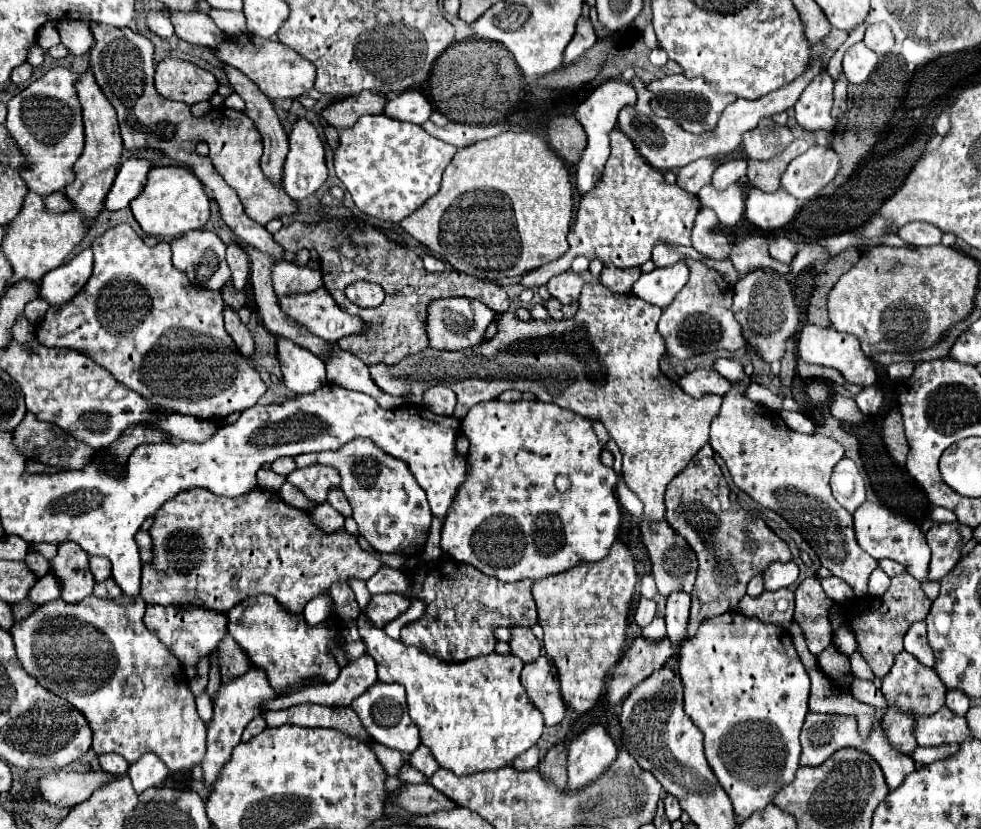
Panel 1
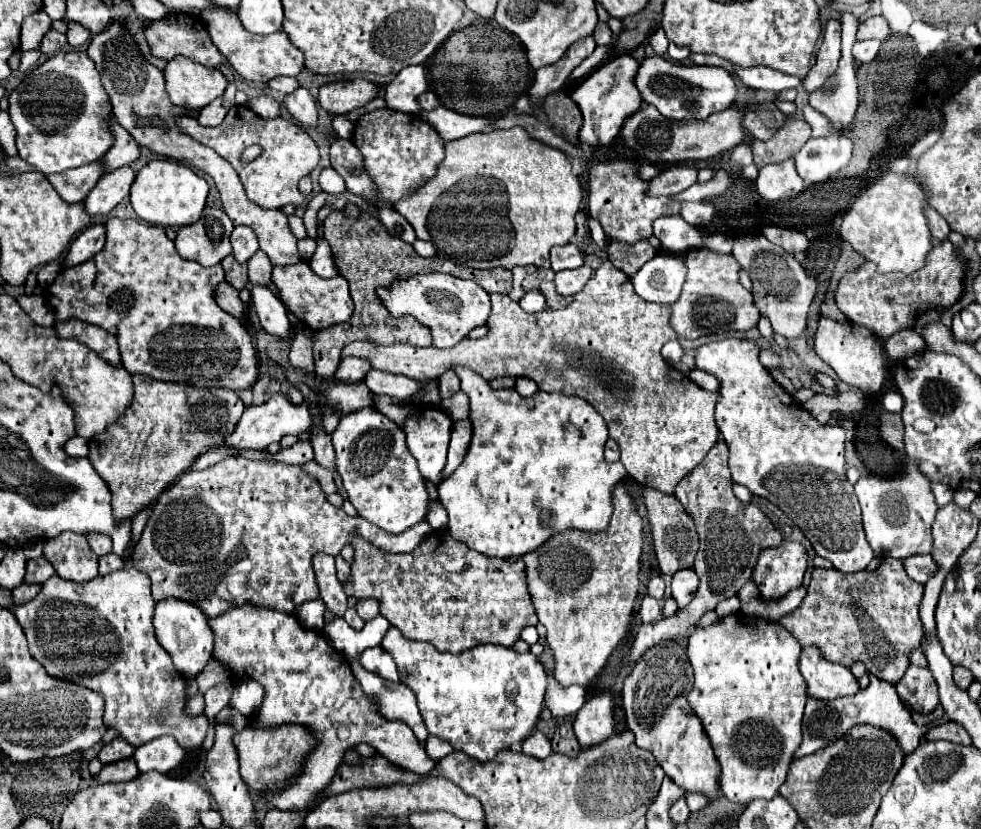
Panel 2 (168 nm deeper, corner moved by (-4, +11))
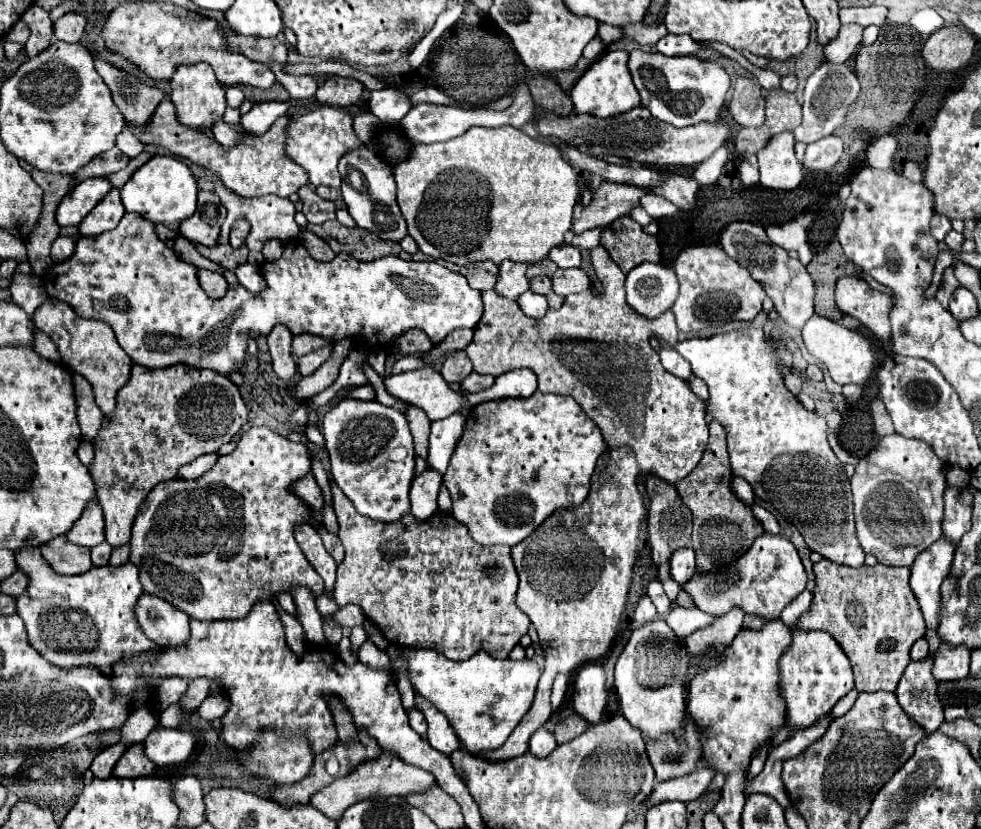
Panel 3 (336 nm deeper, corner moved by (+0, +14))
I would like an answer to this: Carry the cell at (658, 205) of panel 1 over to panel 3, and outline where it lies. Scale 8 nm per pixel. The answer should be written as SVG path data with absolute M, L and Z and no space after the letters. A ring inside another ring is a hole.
M505 260L499 266L499 278L495 284L495 292L509 300L517 300L525 290L529 290L529 280L525 278L525 270L527 270L525 264Z

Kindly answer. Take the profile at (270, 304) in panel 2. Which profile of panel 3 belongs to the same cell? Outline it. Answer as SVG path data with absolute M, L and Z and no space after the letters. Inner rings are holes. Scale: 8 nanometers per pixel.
M249 262L241 264L241 266L237 268L235 276L239 278L241 286L245 286L245 288L247 288L249 292L253 292L253 294L261 294L261 292L265 290L265 286L267 286L265 280L263 280L263 276L261 276L261 270L255 268L255 266L251 266Z

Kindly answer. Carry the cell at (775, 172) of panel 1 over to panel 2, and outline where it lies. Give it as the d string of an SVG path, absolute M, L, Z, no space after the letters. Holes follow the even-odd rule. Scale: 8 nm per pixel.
M795 115L785 117L785 123L781 129L767 141L751 139L751 151L755 165L761 167L765 163L781 163L787 157L793 157L809 139L811 127L805 119L799 119Z

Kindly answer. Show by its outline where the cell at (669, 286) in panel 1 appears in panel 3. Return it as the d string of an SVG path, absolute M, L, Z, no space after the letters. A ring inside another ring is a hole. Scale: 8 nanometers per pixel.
M643 262L627 274L625 290L629 306L647 318L655 318L673 306L679 284L671 266Z

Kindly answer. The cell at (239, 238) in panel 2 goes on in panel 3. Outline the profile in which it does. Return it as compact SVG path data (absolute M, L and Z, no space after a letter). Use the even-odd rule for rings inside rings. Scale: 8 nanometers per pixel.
M237 220L237 222L233 224L233 228L231 228L229 244L231 244L233 248L241 248L241 246L245 244L247 234L249 234L249 224L247 224L247 220Z

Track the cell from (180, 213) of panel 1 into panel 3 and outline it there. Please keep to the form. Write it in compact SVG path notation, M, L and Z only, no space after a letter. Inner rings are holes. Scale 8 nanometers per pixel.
M153 156L121 188L121 202L127 212L137 212L149 222L173 224L193 216L197 208L197 180L185 162L173 156Z

